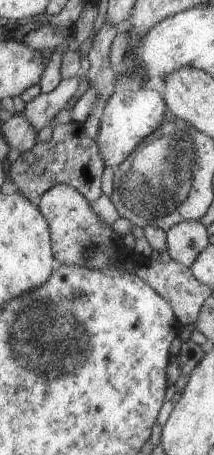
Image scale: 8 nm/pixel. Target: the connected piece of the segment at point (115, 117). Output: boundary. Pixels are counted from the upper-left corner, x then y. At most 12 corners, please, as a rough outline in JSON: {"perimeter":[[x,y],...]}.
{"perimeter":[[144,89],[114,92],[100,108],[97,140],[119,166],[164,123],[165,99]]}

